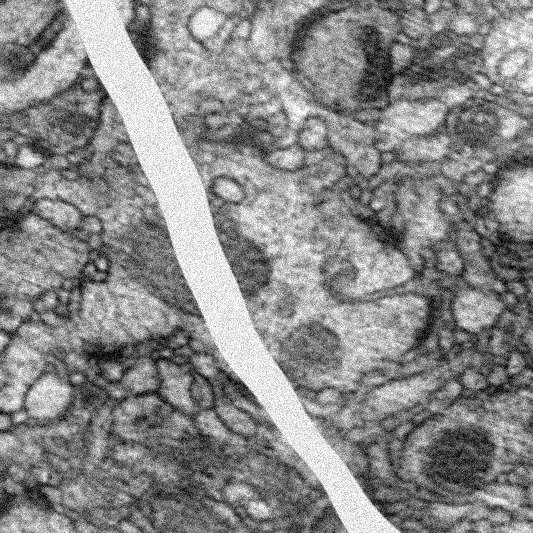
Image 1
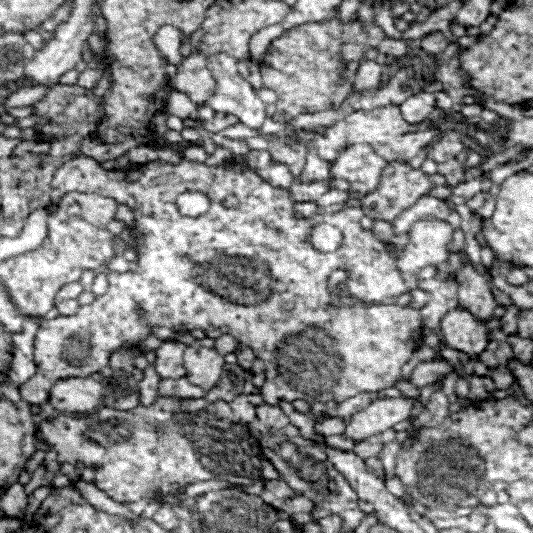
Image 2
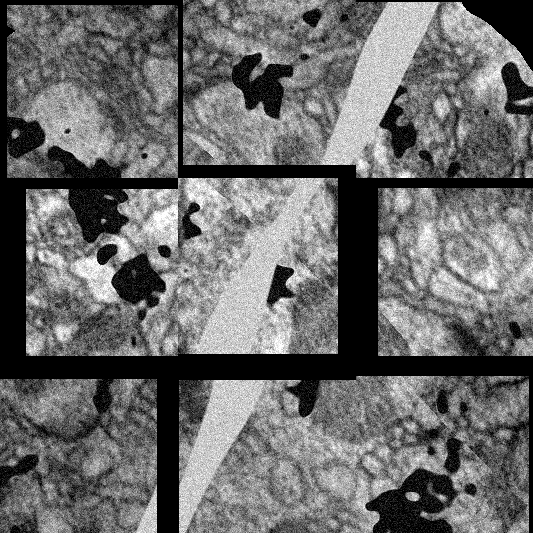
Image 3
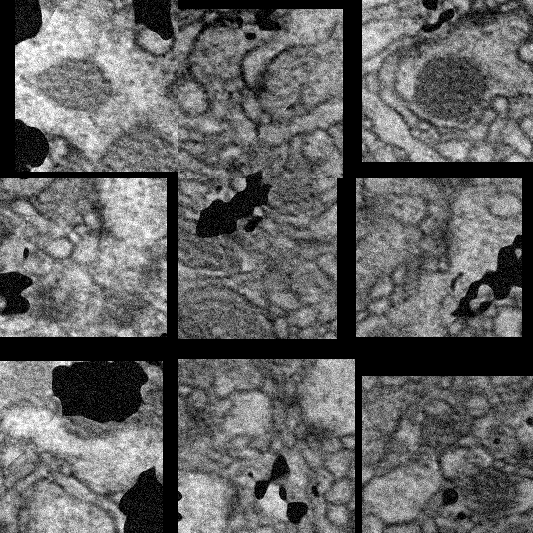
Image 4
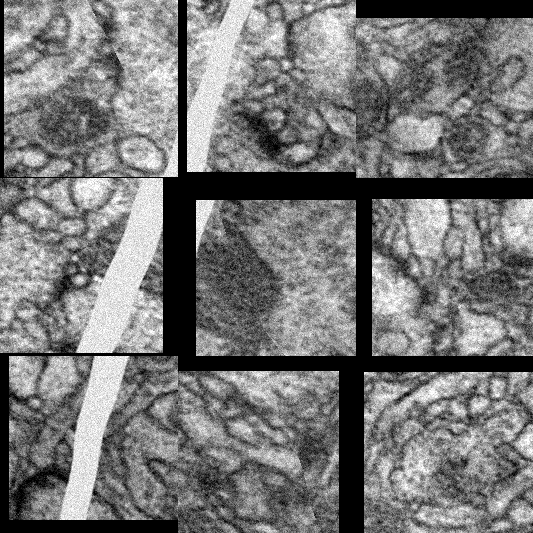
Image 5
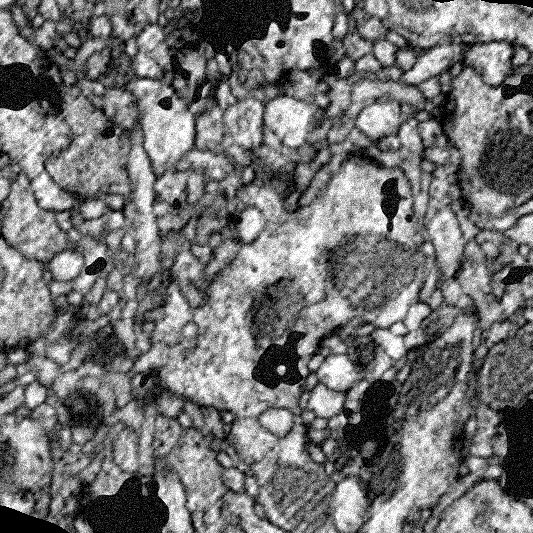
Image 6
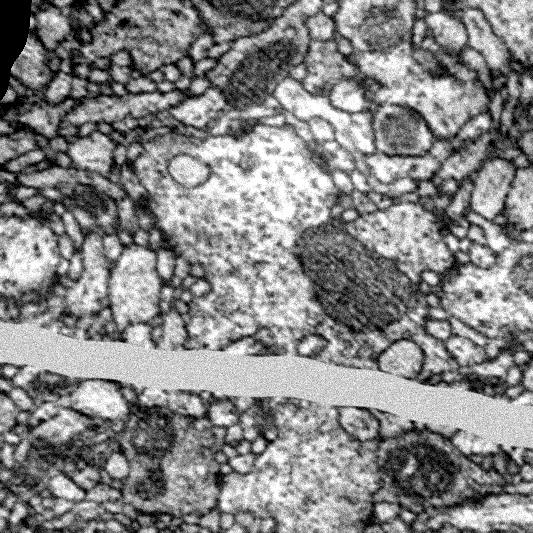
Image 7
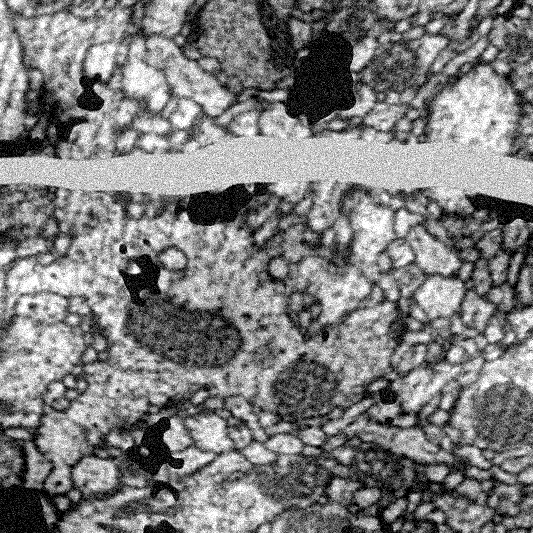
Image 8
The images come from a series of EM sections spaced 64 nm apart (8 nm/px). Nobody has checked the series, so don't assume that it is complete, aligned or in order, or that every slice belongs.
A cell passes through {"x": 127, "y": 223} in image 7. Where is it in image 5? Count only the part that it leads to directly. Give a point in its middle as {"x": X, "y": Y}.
{"x": 444, "y": 295}

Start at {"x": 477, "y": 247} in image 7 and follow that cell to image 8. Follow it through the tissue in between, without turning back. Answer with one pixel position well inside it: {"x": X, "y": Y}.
{"x": 55, "y": 391}

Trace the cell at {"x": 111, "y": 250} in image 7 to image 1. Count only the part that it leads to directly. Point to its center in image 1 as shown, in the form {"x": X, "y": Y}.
{"x": 449, "y": 205}

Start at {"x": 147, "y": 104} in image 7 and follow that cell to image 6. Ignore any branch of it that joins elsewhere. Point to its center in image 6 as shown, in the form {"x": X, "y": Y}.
{"x": 445, "y": 231}

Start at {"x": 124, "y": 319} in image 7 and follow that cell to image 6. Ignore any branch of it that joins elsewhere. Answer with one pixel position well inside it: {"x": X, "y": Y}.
{"x": 293, "y": 120}

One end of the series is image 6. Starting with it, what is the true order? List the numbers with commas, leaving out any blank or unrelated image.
6, 4, 2, 8, 1, 3, 5, 7

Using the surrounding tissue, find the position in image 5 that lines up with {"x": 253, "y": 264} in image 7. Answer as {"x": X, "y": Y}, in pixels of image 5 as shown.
{"x": 317, "y": 264}

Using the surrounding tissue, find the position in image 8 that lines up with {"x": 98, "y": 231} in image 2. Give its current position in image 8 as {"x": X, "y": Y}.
{"x": 61, "y": 328}

